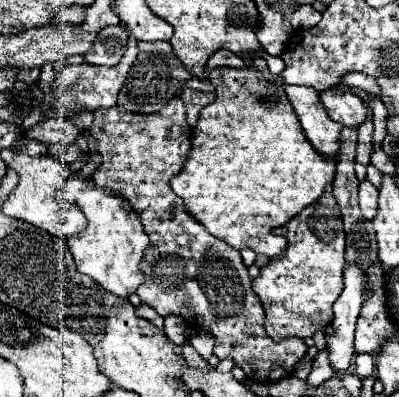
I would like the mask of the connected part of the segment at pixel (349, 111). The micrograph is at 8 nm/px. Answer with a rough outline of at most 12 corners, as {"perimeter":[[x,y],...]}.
{"perimeter":[[321,92],[331,120],[359,128],[367,104],[351,92]]}

